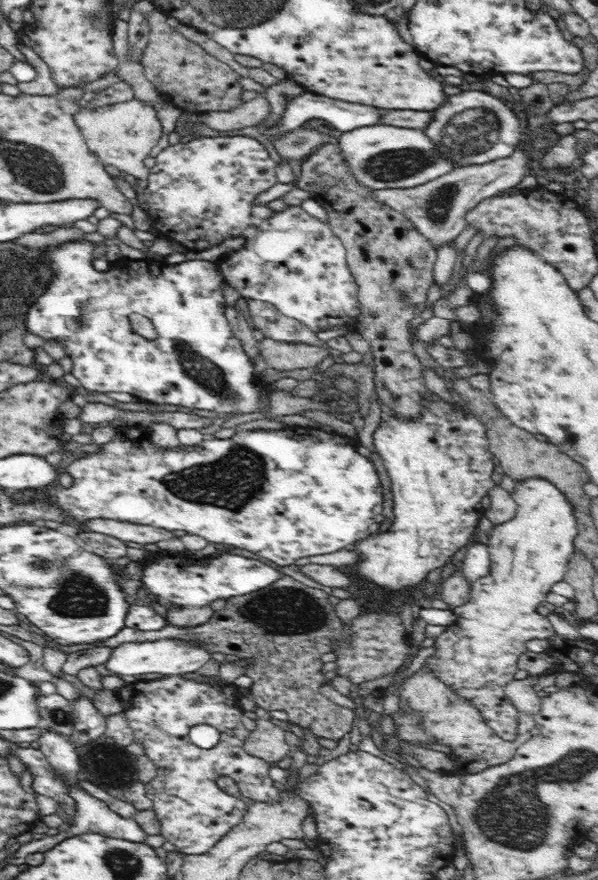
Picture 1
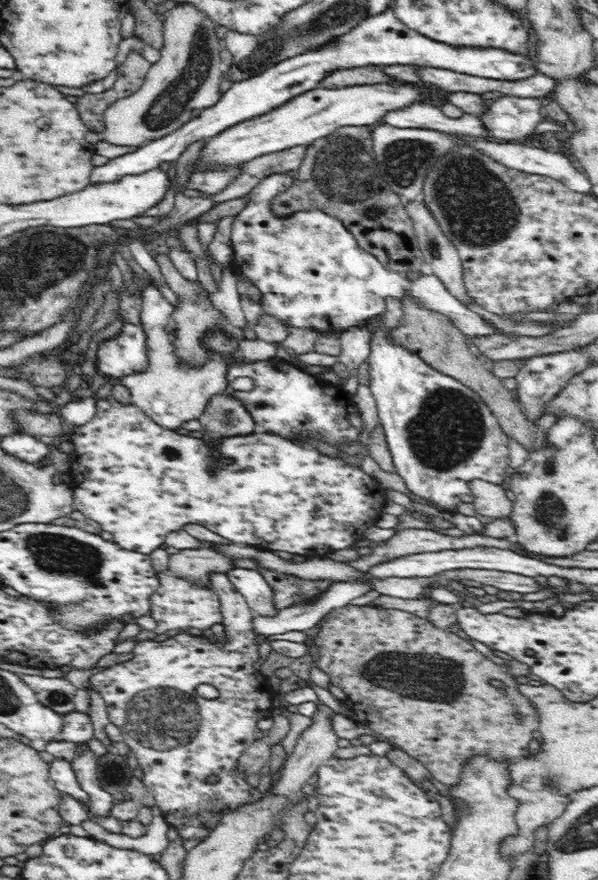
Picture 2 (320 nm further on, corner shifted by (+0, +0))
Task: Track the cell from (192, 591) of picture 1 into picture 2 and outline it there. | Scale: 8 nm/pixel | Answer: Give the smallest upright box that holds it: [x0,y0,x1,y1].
[226,568,279,616]

